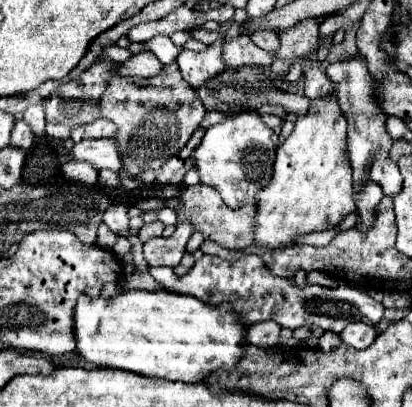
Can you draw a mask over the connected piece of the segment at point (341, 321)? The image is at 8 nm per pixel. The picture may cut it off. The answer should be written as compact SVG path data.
M203 254L185 276L177 276L171 268L149 268L149 274L169 292L189 294L211 306L229 304L239 320L249 324L273 320L293 330L305 324L315 324L323 330L341 332L351 322L367 318L363 322L377 324L383 318L383 304L375 302L365 290L349 284L341 284L337 288L325 288L317 284L297 286L295 280L283 280L281 276L275 276L257 254L243 254L233 262Z

